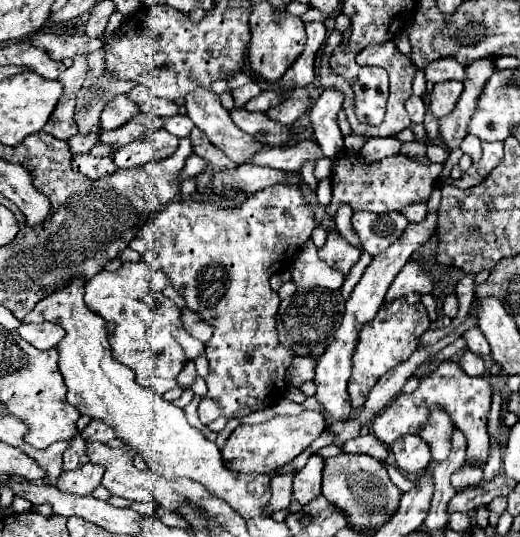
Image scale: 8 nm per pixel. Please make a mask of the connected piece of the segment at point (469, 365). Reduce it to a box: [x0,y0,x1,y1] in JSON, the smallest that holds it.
[458,352,486,376]

